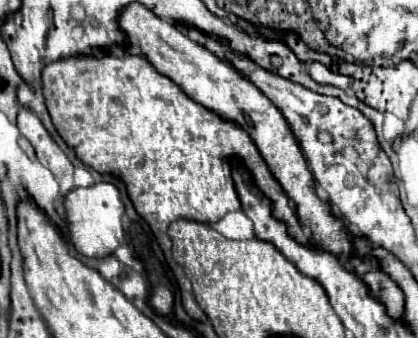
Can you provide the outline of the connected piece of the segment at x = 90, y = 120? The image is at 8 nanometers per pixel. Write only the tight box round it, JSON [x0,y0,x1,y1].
[43,54,309,322]

